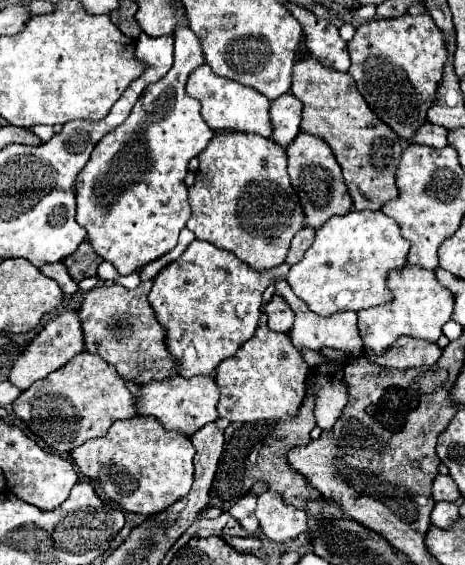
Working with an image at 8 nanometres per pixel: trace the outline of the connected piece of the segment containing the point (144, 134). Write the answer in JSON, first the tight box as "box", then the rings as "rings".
{"box":[76,24,214,276],"rings":[[[178,24],[174,28],[174,40],[174,64],[168,74],[142,92],[130,116],[96,144],[88,164],[76,178],[76,220],[82,228],[86,228],[88,242],[94,246],[94,252],[98,252],[98,256],[102,256],[106,262],[114,264],[114,268],[122,276],[140,272],[148,262],[164,256],[166,252],[170,252],[170,248],[176,246],[178,234],[190,218],[188,192],[184,184],[188,162],[198,156],[214,136],[212,128],[208,128],[200,116],[198,100],[190,98],[184,90],[188,74],[204,64],[200,40],[184,24]]]}

